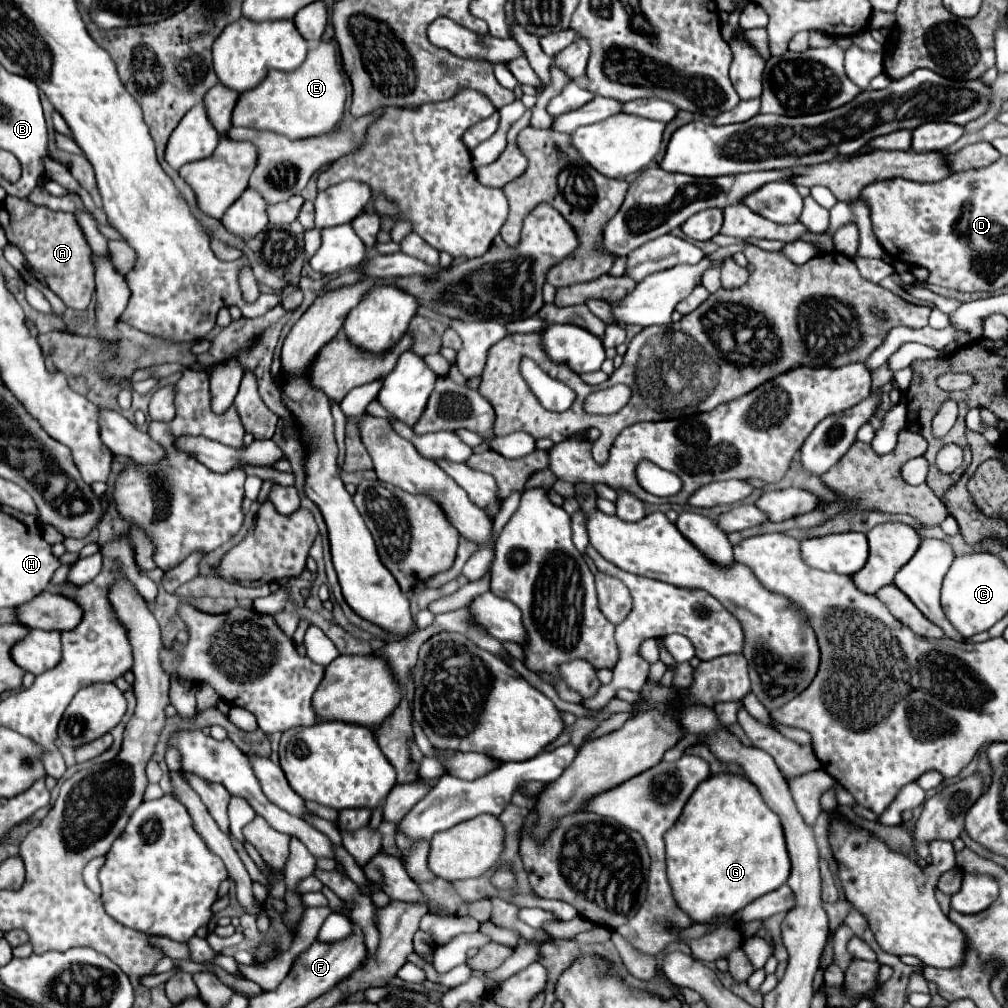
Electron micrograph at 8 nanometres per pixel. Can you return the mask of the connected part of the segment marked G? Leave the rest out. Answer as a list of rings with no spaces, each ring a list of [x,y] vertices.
[[[717,773],[705,779],[693,791],[681,817],[665,835],[667,845],[667,875],[677,899],[677,905],[697,923],[709,921],[715,915],[733,915],[753,899],[779,889],[789,873],[791,861],[785,847],[785,835],[779,817],[765,805],[761,793],[749,779],[737,773]]]

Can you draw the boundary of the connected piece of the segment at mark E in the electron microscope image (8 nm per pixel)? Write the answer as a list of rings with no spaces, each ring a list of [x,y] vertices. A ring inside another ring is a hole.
[[[321,41],[309,51],[305,63],[297,71],[269,71],[269,75],[257,87],[253,87],[253,91],[241,93],[233,111],[233,127],[275,131],[289,139],[315,137],[333,131],[343,117],[345,101],[347,87],[338,53],[331,43]]]

